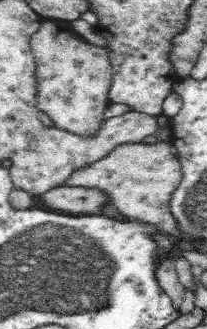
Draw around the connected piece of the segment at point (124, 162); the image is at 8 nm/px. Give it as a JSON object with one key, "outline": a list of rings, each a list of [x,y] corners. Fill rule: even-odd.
{"outline":[[[170,142],[155,144],[125,143],[109,151],[103,159],[75,169],[71,177],[61,187],[85,187],[99,190],[111,200],[111,204],[125,216],[145,224],[155,226],[170,237],[179,237],[180,231],[176,217],[170,209],[170,197],[180,187],[181,162],[177,148]]]}

